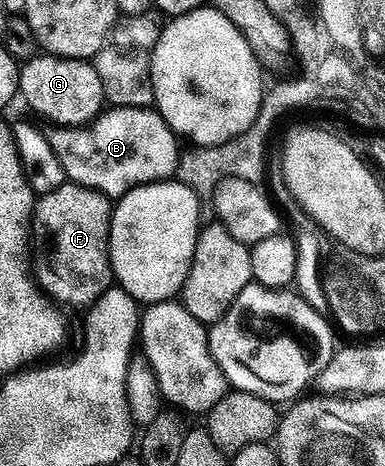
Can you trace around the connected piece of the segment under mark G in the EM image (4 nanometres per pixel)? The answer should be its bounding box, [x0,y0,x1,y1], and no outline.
[19,53,105,127]

